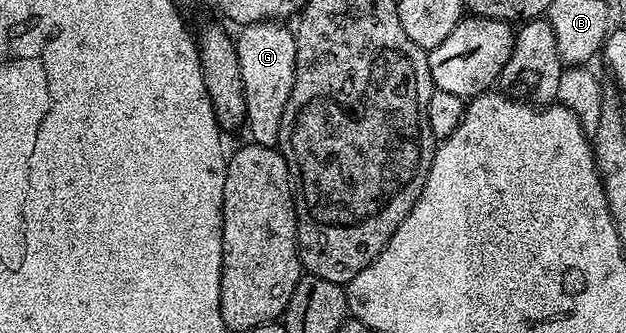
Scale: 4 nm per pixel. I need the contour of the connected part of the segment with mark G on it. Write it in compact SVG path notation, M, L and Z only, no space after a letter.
M258 21L243 26L235 38L240 59L240 79L244 83L246 125L250 129L249 140L255 145L275 147L280 135L280 123L284 107L288 107L288 95L292 95L292 83L296 83L296 51L294 33L278 21Z

